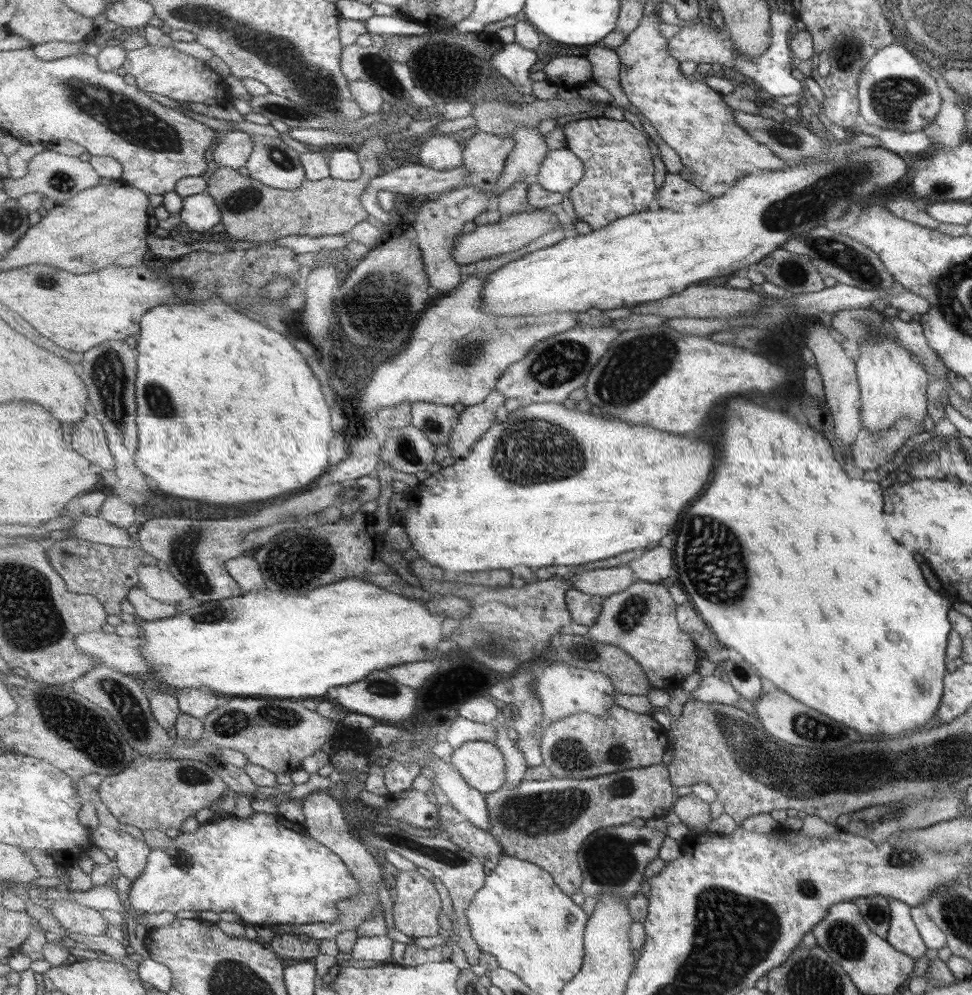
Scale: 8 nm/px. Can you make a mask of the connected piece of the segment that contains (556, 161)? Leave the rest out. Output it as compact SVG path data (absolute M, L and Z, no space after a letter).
M567 146L549 151L534 181L549 192L567 194L586 175L586 164Z

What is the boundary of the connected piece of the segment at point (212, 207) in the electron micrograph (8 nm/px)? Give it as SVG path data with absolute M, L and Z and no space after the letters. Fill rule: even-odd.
M199 193L184 199L184 207L180 212L181 222L194 232L210 231L213 226L222 222L222 212L214 196Z

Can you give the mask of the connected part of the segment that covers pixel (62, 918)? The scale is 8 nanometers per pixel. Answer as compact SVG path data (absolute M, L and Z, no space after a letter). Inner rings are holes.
M69 900L51 902L51 913L67 930L85 932L89 936L105 934L109 926L101 911Z

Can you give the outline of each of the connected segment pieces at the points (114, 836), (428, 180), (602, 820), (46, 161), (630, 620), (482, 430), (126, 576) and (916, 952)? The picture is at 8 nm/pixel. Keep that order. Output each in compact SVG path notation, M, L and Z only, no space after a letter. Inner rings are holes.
M99 825L92 834L92 842L101 849L111 849L116 853L119 874L125 875L133 882L145 872L149 866L151 848L144 840L137 840L125 827L112 829Z
M401 162L399 167L379 175L365 187L362 194L362 203L369 210L369 198L377 198L377 194L381 190L396 193L400 201L409 200L410 198L421 196L421 194L435 197L436 195L463 187L468 178L470 178L470 170L465 166L451 170L435 170L434 168L427 168L421 162Z
M665 764L591 779L523 781L513 790L505 788L485 797L493 823L491 832L503 844L505 853L547 869L567 896L582 890L584 872L578 855L588 836L609 826L629 824L635 818L662 818L678 799L670 768Z
M49 150L33 157L33 160L29 163L27 176L18 179L11 176L5 177L2 180L2 185L10 198L19 199L27 194L35 193L60 203L72 199L81 191L101 184L101 177L90 161L83 161L78 157Z
M636 580L627 590L605 598L598 622L587 634L629 652L643 665L655 688L665 691L681 688L689 674L698 672L702 660L692 636L681 630L677 622L677 602L669 592L671 589L665 585Z
M495 389L485 402L466 407L461 413L458 423L450 434L450 452L455 459L467 459L473 445L479 442L487 431L493 427L496 419L503 417L502 407L506 396Z
M78 537L44 543L47 544L45 549L46 555L50 557L50 563L66 581L67 588L75 593L96 596L108 614L117 616L122 613L117 606L123 600L128 600L128 594L133 587L141 586L138 570L157 564L157 558L151 556L139 543L123 548L93 544Z
M889 899L890 923L886 932L886 941L899 952L914 961L924 955L926 946L917 932L910 917L910 908L897 899Z

